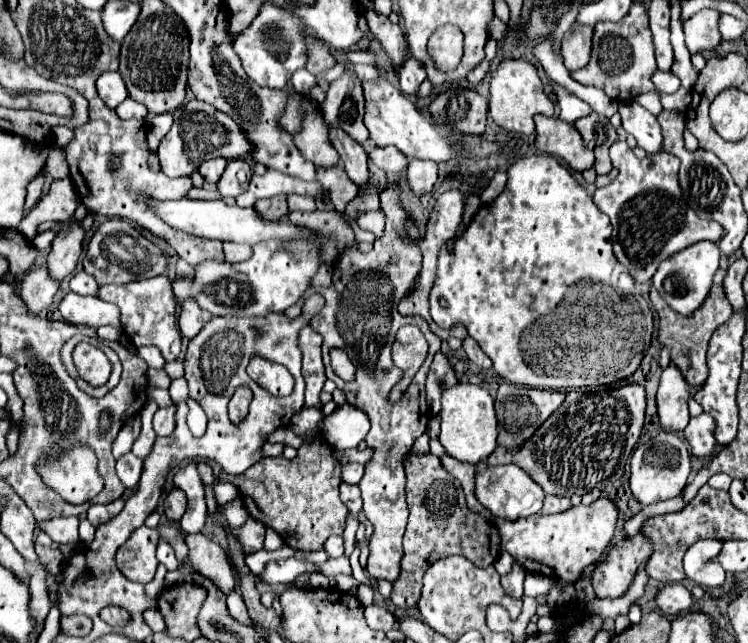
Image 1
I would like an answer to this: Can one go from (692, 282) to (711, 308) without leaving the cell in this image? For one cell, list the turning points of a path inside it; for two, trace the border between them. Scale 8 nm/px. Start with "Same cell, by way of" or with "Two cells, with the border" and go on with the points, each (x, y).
Two cells, with the border (650, 287), (653, 287), (677, 314), (690, 318), (693, 312), (698, 307), (701, 307), (702, 303), (709, 297), (714, 275), (718, 272), (719, 268)

